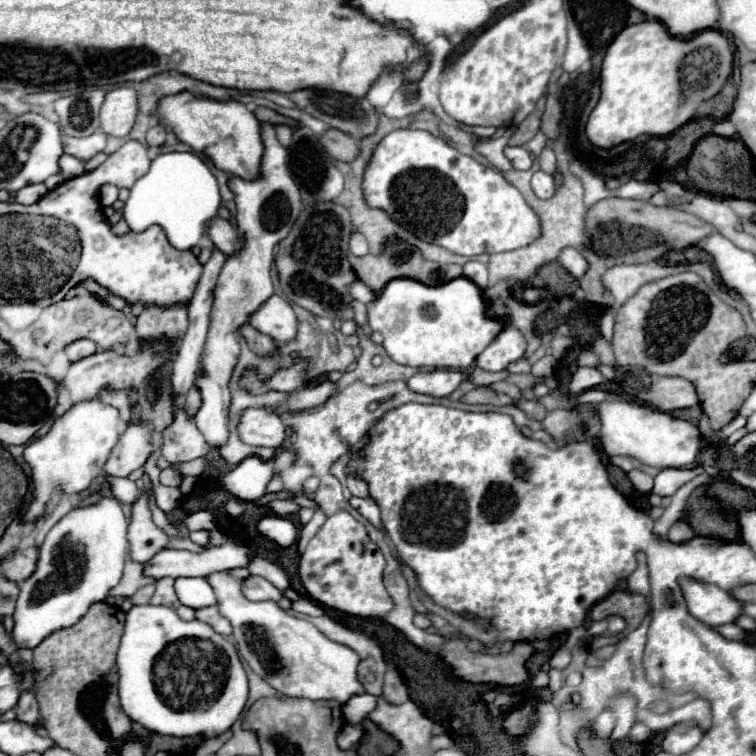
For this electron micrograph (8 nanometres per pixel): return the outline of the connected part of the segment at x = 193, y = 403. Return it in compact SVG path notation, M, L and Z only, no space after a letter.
M191 386L191 390L187 392L187 398L185 398L185 412L189 418L193 418L197 414L197 410L201 408L201 392L197 386Z

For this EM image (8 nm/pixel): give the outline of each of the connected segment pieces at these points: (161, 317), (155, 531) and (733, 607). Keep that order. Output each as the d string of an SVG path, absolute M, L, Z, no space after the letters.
M177 302L171 306L145 306L135 328L139 340L169 336L169 340L179 342L187 330L187 304Z
M145 494L131 508L133 514L131 514L131 524L127 534L131 544L131 558L135 562L149 562L159 550L167 546L167 534L153 524Z
M681 580L689 612L707 626L733 624L743 614L743 602L735 600L727 590L697 580Z

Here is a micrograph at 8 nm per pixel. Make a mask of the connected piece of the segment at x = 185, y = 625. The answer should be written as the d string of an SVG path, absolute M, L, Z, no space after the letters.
M133 606L117 652L119 702L125 714L167 736L217 738L241 716L249 686L235 646L201 620L181 620L171 606Z

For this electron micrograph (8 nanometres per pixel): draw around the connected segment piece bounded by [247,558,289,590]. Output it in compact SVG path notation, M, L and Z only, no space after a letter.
M257 558L257 562L253 562L253 566L247 566L247 570L253 576L261 576L265 580L269 580L273 586L277 586L279 590L287 590L289 588L289 578L287 574L273 562L265 560L265 558Z

